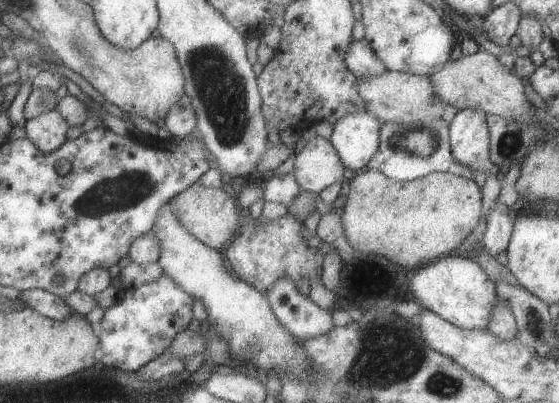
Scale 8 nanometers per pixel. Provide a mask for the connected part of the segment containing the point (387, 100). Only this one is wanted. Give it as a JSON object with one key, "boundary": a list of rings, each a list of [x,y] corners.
{"boundary":[[[390,69],[380,76],[359,78],[357,87],[365,97],[369,110],[377,119],[382,119],[384,122],[393,122],[402,126],[428,124],[433,119],[442,118],[445,111],[445,101],[441,99],[441,95],[437,95],[437,87],[433,85],[430,76]]]}

